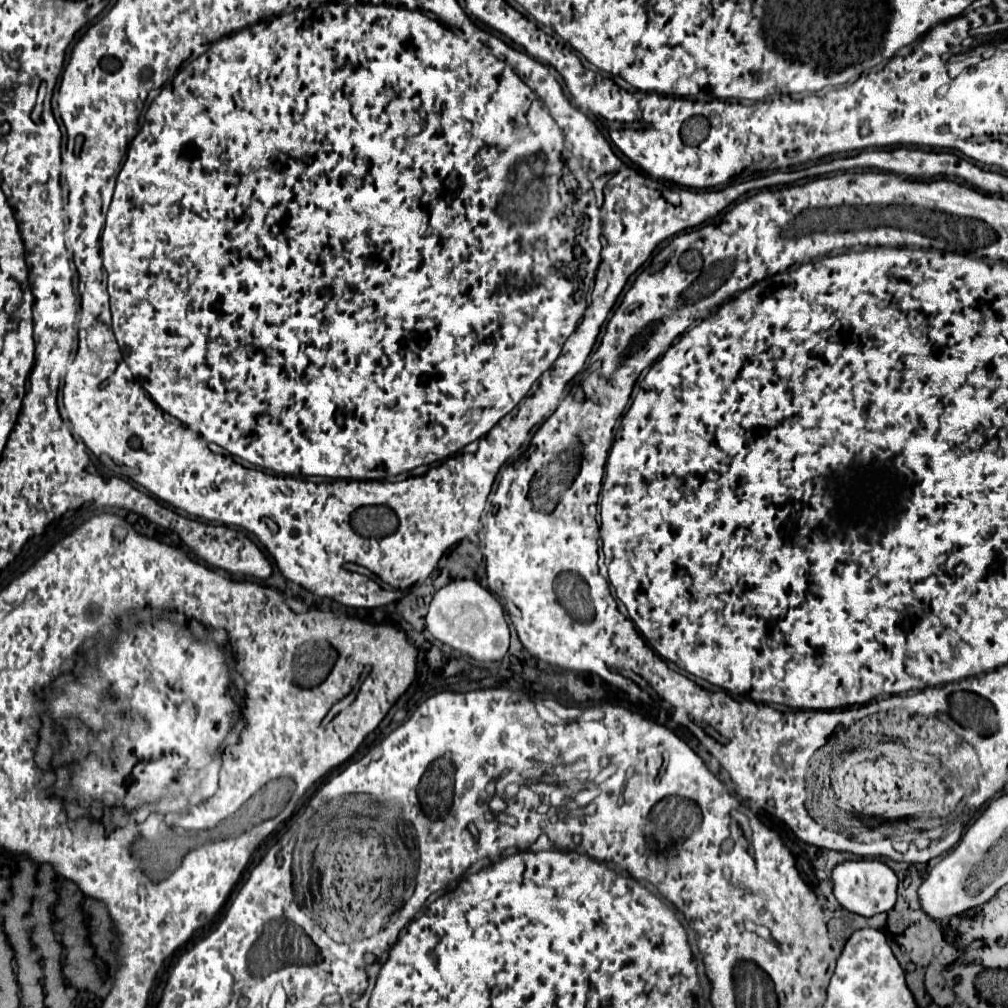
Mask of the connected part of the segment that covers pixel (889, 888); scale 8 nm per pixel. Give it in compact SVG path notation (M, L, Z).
M860 859L860 861L844 861L834 867L832 873L834 879L834 897L838 903L862 917L874 917L878 913L886 913L894 907L896 903L896 887L898 887L898 877L894 871L884 865L882 861L874 859Z

